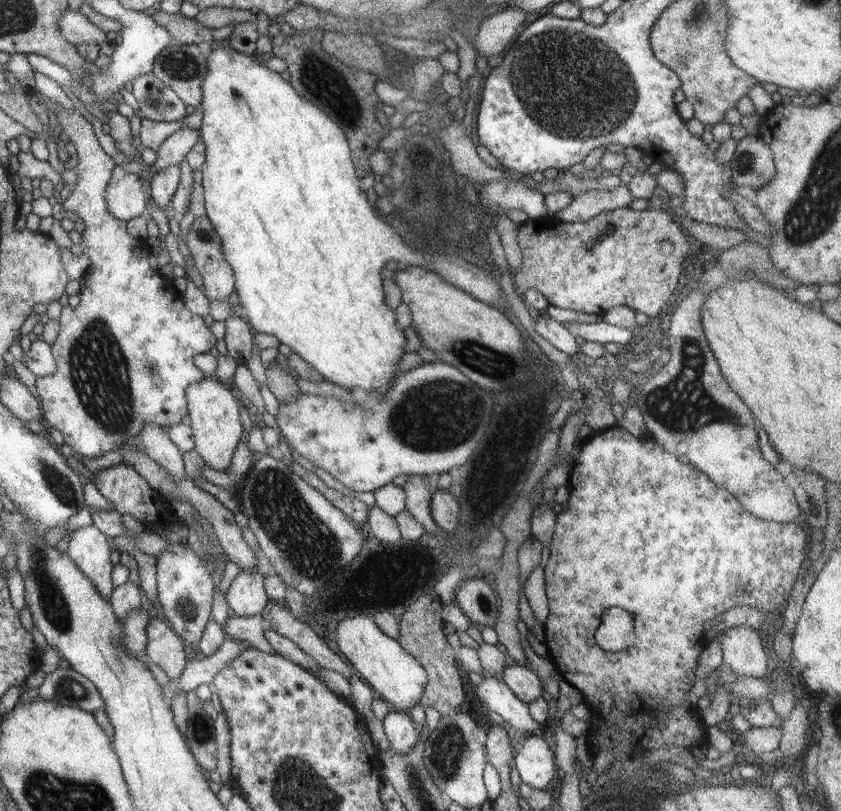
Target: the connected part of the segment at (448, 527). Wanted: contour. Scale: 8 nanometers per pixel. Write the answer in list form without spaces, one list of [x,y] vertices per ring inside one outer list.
[[[435,490],[429,499],[431,518],[445,533],[453,533],[459,523],[459,504],[455,497],[445,490]]]

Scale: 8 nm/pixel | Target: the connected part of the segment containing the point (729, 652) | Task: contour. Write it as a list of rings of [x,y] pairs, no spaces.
[[[733,626],[721,636],[722,661],[727,669],[745,678],[761,679],[766,674],[761,639],[749,626]]]

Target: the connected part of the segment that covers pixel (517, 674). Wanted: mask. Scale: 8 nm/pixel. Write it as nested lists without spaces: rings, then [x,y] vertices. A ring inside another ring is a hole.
[[[521,665],[505,667],[500,680],[521,702],[528,703],[541,696],[543,688],[535,673]]]

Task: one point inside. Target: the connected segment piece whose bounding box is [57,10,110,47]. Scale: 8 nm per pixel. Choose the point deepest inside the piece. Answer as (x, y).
(73, 27)

